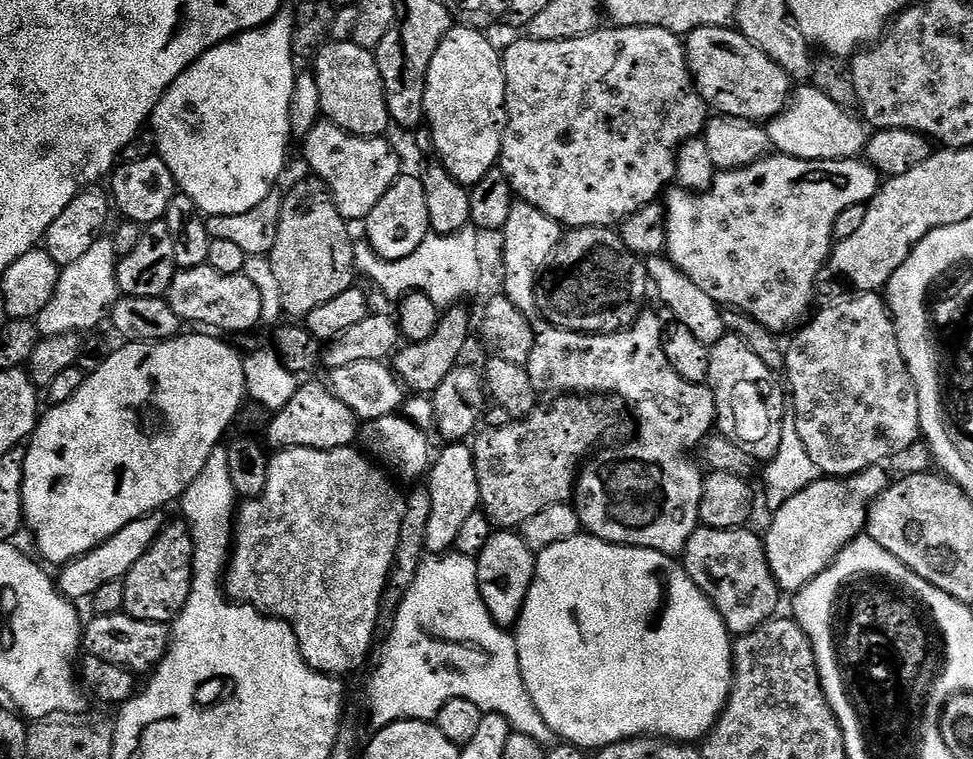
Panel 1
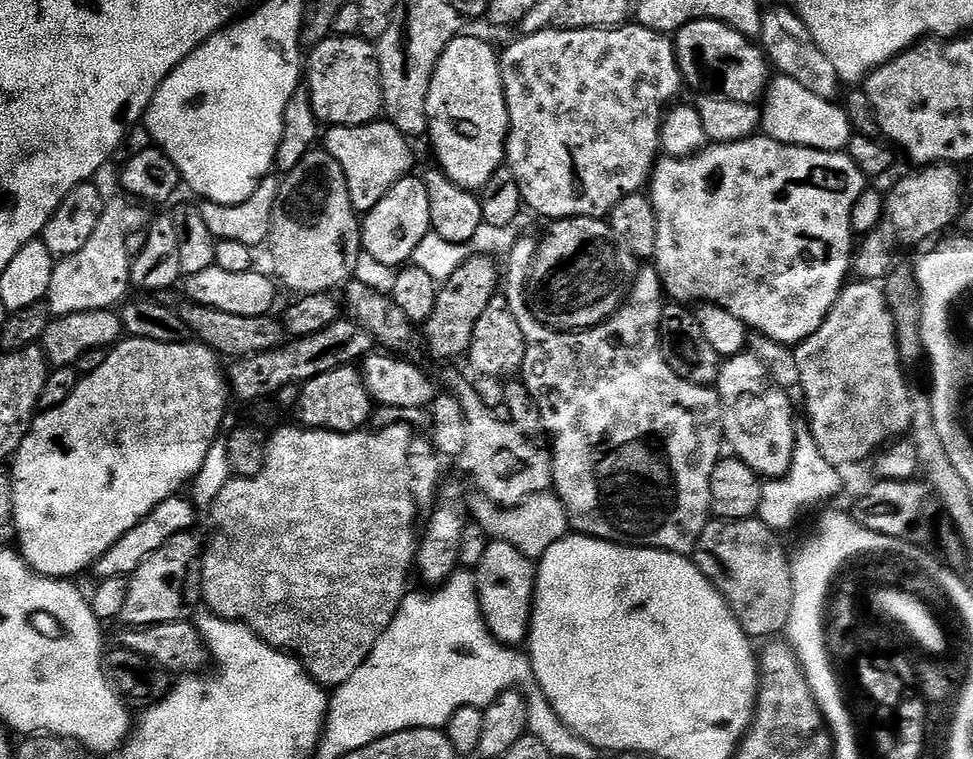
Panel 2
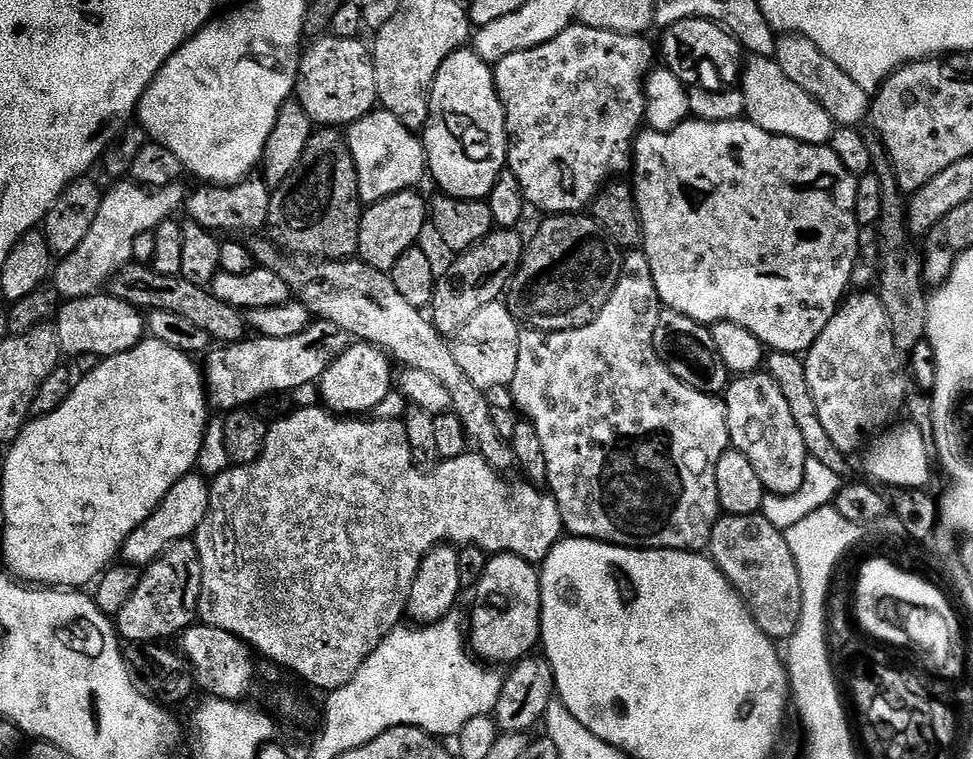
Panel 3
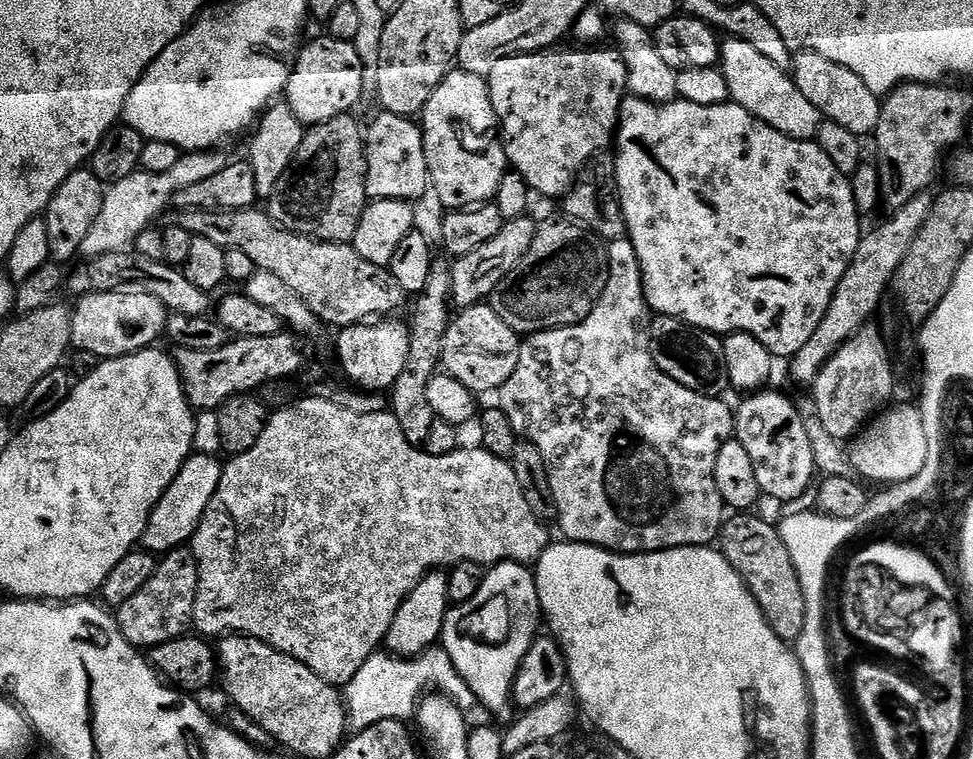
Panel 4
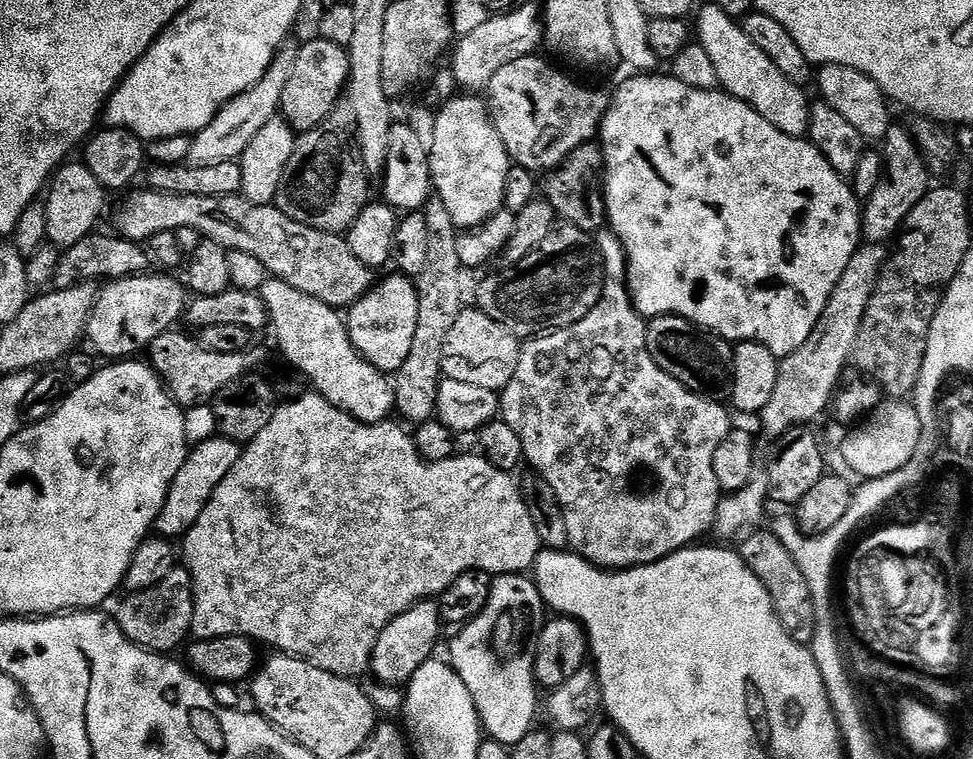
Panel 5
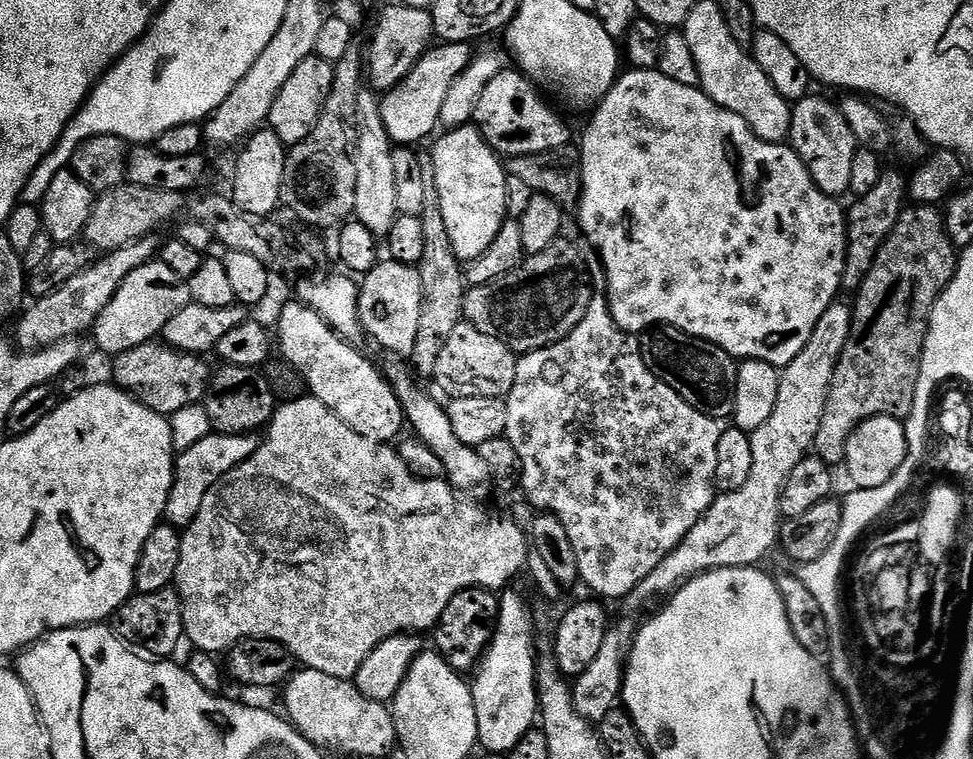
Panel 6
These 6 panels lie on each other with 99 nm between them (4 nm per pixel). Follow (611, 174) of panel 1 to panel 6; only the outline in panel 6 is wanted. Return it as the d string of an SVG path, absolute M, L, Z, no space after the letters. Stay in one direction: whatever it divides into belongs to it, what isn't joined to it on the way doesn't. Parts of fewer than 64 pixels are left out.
M505 70L494 74L494 79L488 83L486 90L482 90L474 124L489 146L501 157L542 154L565 147L569 143L568 128L564 125L563 118L540 95L541 89L519 70Z

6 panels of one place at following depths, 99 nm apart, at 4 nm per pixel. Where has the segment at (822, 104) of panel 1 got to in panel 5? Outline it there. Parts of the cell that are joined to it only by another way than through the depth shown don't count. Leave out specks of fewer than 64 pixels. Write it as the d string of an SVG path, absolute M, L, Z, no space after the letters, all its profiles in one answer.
M716 10L713 16L704 24L698 36L699 43L703 44L706 54L710 54L710 62L714 62L714 74L720 79L719 87L727 92L729 96L744 100L770 126L782 130L787 136L807 137L812 122L812 110L810 99L800 89L797 81L790 79L754 42L746 35L743 27L733 17Z

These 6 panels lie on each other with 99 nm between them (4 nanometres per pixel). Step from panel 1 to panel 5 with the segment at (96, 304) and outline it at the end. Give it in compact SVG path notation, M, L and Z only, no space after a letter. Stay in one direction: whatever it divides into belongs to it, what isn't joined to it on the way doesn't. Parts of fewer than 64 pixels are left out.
M285 43L276 53L274 62L266 70L263 78L250 90L240 92L233 100L223 104L220 113L206 125L203 130L192 136L192 145L187 163L196 168L202 166L218 166L221 162L239 161L240 155L250 146L250 141L258 135L258 130L266 126L266 122L277 119L282 102L282 94L286 91L286 81L294 70L297 45Z

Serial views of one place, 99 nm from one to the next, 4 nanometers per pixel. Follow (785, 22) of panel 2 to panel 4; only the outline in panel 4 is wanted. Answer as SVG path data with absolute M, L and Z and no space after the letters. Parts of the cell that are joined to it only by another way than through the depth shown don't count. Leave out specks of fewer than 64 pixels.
M800 50L792 57L790 75L798 90L802 90L802 95L809 100L810 106L817 108L824 120L838 122L838 126L846 126L850 134L861 138L871 137L875 133L882 100L874 94L874 90L870 90L870 86L866 86L866 82L862 82L862 78L858 78L858 74L854 74L854 70L838 66L838 62L830 62L830 58L822 58L822 54L817 52Z

